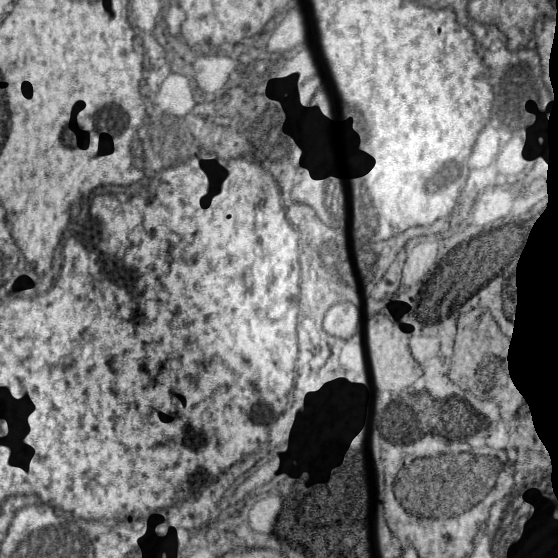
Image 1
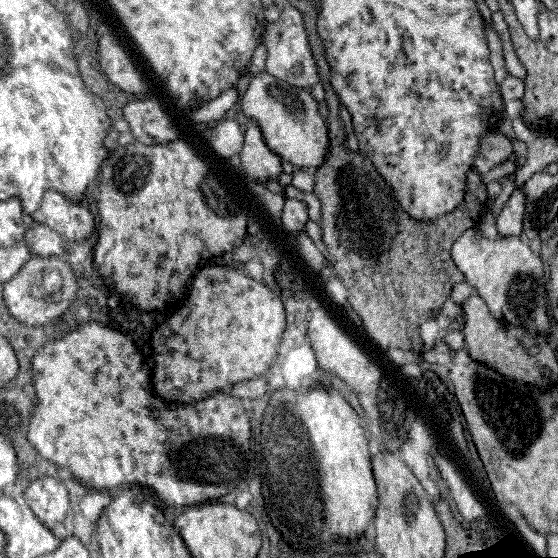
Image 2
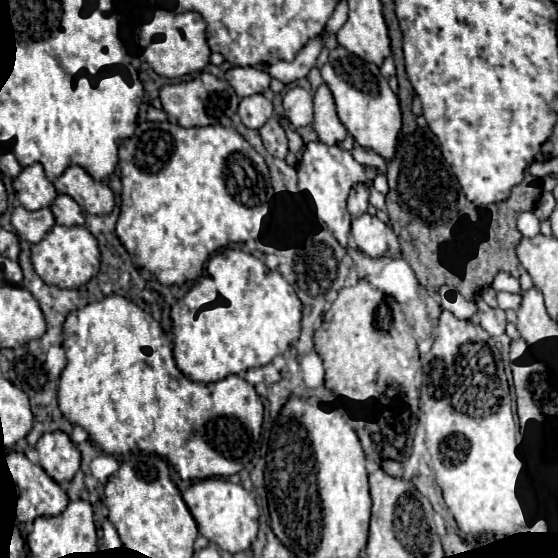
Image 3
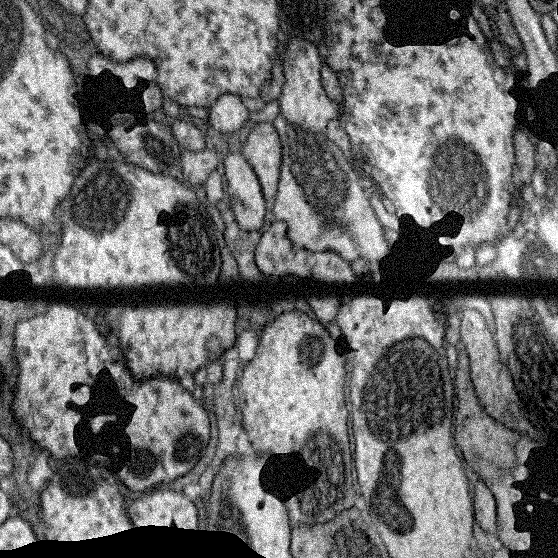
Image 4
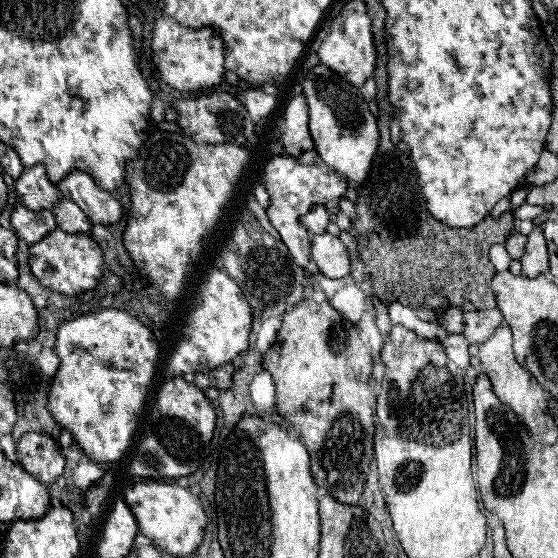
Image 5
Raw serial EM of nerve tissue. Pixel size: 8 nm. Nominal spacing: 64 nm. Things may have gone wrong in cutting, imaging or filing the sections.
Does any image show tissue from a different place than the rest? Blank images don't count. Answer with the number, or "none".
1

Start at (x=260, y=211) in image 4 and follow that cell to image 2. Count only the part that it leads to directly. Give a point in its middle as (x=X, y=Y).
(x=228, y=141)

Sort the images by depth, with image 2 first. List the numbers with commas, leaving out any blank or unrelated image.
2, 3, 5, 4

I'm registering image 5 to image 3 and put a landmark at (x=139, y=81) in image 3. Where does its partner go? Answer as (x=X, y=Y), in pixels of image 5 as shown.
(x=147, y=89)

